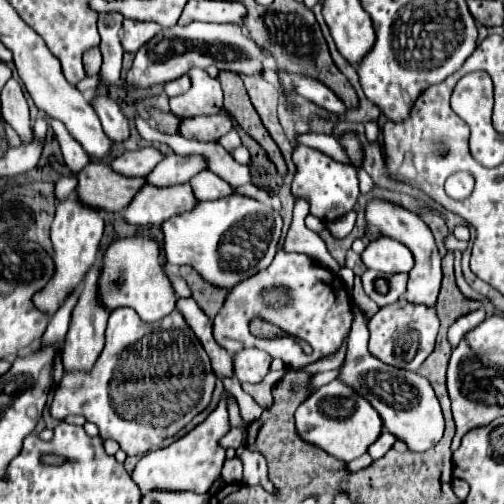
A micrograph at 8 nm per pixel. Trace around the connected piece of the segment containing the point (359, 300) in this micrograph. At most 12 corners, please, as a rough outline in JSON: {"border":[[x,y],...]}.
{"border":[[355,277],[353,297],[367,317],[379,311],[373,299],[361,287],[361,277]]}

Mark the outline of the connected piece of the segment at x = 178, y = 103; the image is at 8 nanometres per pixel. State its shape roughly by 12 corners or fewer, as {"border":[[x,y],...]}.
{"border":[[191,69],[191,89],[171,99],[179,117],[225,113],[223,91],[205,69]]}

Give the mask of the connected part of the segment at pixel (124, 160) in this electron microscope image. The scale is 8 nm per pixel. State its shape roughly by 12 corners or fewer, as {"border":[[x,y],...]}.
{"border":[[155,147],[125,151],[111,167],[129,177],[147,177],[165,155]]}

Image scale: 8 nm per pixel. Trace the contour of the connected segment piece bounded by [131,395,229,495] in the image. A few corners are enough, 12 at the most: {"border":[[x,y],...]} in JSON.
{"border":[[227,403],[131,471],[149,491],[207,493],[221,475]]}

